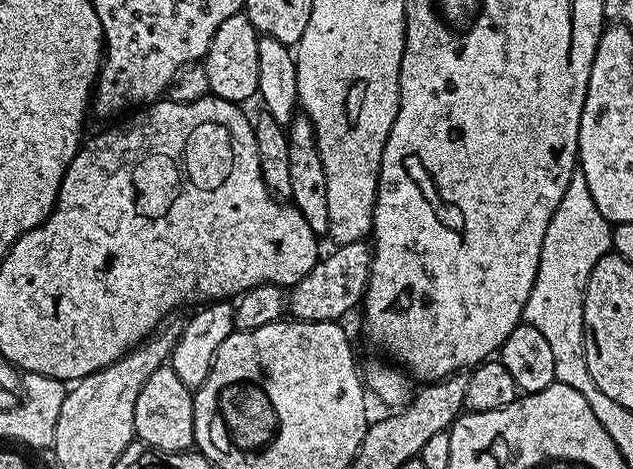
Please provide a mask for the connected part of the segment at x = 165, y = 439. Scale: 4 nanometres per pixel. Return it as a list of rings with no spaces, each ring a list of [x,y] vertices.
[[[166,365],[155,369],[147,377],[147,385],[139,389],[139,401],[135,401],[134,436],[148,447],[160,451],[188,451],[193,442],[193,396],[194,392],[179,377],[173,368]]]

